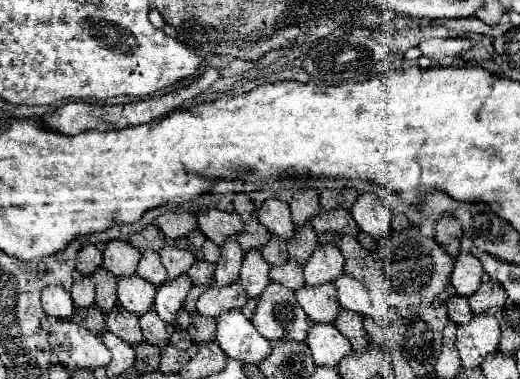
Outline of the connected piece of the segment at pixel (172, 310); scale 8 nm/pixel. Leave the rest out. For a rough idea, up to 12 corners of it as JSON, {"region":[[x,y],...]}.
{"region":[[188,275],[158,287],[154,311],[178,325],[192,281]]}

